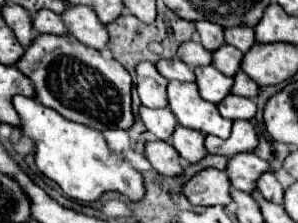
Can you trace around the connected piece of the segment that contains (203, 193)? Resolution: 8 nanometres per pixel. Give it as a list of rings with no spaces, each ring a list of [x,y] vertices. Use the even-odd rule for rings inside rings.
[[[202,169],[182,185],[182,195],[192,205],[226,205],[230,203],[230,181],[226,171]]]

